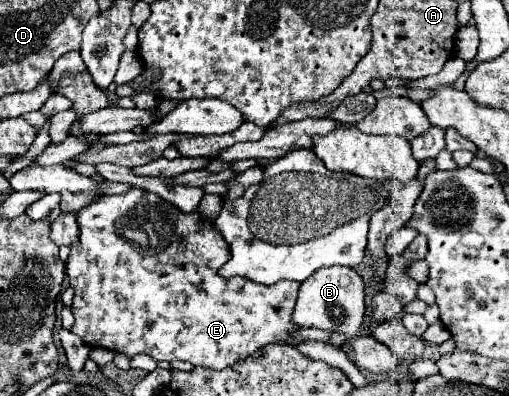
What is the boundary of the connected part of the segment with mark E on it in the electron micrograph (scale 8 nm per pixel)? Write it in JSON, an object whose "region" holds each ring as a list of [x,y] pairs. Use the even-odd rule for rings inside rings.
{"region":[[[133,189],[125,195],[107,195],[107,197],[99,197],[99,199],[91,201],[77,213],[77,225],[81,231],[81,235],[79,235],[81,243],[71,247],[67,267],[65,267],[69,283],[75,289],[75,297],[73,297],[73,305],[71,305],[75,323],[71,327],[71,333],[81,337],[89,347],[105,347],[115,353],[123,353],[127,357],[133,357],[137,353],[149,353],[155,361],[169,361],[169,363],[171,361],[189,361],[193,365],[201,365],[201,367],[209,367],[209,369],[225,369],[239,359],[257,355],[259,347],[263,347],[263,345],[285,341],[285,335],[289,331],[297,329],[297,325],[291,323],[291,311],[295,307],[295,297],[297,297],[297,283],[277,283],[277,285],[267,287],[267,285],[259,285],[259,283],[253,283],[243,277],[219,275],[217,271],[221,269],[221,265],[227,263],[227,257],[231,257],[229,247],[223,241],[223,237],[219,237],[219,233],[213,229],[213,225],[201,223],[201,217],[197,211],[193,211],[191,215],[185,215],[179,209],[175,209],[171,203],[159,199],[153,193],[143,191],[143,189]]]}

